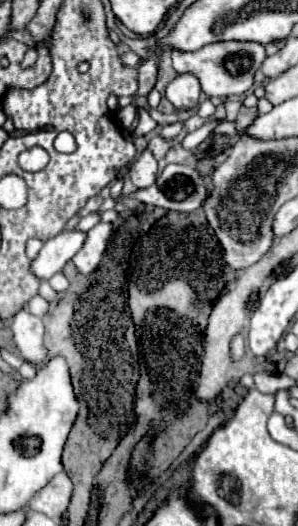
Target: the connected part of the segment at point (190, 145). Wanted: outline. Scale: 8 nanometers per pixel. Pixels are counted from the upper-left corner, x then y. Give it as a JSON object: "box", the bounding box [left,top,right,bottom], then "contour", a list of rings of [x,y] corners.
{"box":[181,122,217,150],"contour":[[[209,122],[209,124],[205,124],[203,128],[199,128],[199,130],[195,130],[195,132],[189,132],[183,140],[181,140],[181,146],[183,146],[183,150],[193,150],[193,148],[197,148],[209,134],[211,134],[211,130],[217,126],[217,122]]]}

